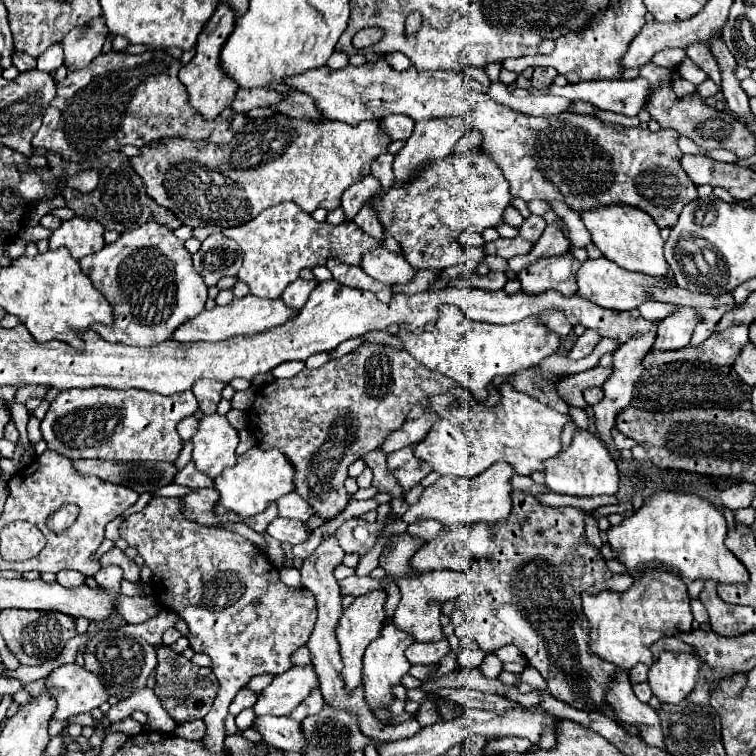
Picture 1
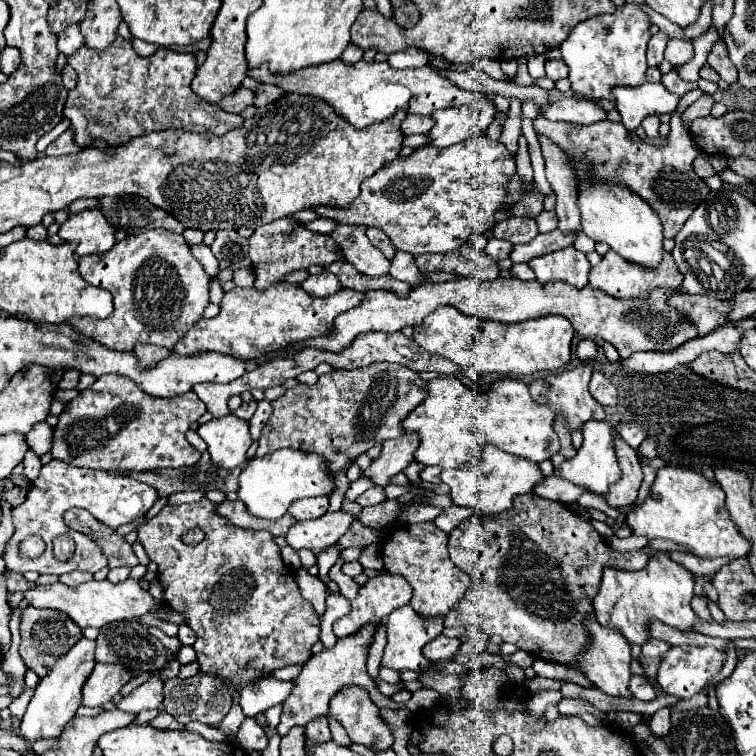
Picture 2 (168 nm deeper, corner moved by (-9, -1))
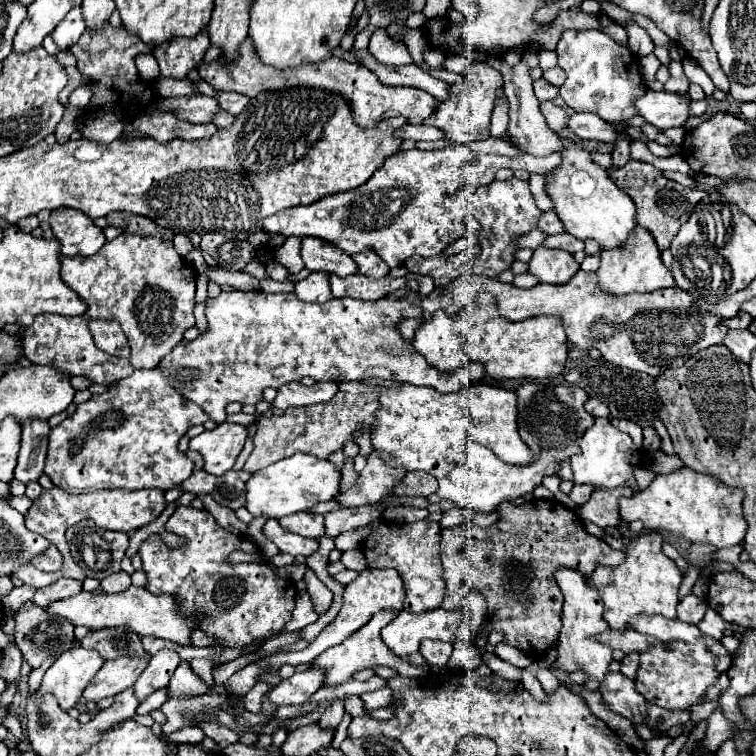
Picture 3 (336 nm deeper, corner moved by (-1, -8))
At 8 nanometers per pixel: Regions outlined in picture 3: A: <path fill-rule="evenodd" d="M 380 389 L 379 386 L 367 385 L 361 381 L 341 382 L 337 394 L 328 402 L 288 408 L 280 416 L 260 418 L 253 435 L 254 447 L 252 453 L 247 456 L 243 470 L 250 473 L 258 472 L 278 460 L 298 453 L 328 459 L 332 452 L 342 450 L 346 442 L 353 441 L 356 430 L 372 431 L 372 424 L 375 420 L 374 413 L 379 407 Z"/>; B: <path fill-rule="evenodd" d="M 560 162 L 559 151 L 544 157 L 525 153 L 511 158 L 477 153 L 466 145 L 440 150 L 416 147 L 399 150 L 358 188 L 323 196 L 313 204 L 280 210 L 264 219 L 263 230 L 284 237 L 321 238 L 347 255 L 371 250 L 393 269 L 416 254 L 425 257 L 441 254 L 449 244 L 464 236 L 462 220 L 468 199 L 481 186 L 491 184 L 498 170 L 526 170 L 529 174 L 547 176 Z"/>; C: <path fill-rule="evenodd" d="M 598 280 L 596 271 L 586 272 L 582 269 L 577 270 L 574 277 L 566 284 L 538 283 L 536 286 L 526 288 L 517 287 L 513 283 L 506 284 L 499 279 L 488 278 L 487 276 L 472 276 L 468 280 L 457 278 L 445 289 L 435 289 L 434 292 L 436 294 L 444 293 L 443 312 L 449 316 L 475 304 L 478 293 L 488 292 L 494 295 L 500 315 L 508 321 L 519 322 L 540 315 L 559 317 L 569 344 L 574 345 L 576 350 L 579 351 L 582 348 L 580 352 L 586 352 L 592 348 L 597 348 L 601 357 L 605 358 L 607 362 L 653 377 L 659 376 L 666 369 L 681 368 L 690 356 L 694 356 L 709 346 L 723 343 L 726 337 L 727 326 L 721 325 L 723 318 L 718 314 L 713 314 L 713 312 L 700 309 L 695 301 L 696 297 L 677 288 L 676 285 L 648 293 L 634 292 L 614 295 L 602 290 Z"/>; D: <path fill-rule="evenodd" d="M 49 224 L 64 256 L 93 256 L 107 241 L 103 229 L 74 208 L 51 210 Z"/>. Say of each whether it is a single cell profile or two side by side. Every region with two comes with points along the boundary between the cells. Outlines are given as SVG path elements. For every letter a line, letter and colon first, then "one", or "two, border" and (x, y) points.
A: one
B: one
C: one
D: one

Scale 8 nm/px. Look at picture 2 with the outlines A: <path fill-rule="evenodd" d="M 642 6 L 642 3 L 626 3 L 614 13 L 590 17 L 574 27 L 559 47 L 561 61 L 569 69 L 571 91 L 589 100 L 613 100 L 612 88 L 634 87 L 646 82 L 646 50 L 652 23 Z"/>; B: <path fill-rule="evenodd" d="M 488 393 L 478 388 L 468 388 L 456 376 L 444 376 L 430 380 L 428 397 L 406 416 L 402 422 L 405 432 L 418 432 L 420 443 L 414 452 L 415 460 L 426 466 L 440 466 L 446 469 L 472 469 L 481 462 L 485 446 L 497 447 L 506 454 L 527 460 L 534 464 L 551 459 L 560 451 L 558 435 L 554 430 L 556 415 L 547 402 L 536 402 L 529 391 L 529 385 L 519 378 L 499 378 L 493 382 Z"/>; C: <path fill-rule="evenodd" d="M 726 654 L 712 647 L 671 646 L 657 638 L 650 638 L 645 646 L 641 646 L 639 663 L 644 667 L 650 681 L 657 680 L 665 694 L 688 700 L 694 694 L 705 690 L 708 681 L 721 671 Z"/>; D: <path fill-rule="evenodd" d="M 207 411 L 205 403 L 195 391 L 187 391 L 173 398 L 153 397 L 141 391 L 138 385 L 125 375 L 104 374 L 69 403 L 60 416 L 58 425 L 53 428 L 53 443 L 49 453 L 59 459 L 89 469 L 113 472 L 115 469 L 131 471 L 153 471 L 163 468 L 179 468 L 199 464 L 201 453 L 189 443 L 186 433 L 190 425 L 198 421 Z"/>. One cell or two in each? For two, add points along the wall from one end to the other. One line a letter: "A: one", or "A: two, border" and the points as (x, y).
A: one
B: one
C: two, border (670, 645), (661, 656), (655, 679)
D: one

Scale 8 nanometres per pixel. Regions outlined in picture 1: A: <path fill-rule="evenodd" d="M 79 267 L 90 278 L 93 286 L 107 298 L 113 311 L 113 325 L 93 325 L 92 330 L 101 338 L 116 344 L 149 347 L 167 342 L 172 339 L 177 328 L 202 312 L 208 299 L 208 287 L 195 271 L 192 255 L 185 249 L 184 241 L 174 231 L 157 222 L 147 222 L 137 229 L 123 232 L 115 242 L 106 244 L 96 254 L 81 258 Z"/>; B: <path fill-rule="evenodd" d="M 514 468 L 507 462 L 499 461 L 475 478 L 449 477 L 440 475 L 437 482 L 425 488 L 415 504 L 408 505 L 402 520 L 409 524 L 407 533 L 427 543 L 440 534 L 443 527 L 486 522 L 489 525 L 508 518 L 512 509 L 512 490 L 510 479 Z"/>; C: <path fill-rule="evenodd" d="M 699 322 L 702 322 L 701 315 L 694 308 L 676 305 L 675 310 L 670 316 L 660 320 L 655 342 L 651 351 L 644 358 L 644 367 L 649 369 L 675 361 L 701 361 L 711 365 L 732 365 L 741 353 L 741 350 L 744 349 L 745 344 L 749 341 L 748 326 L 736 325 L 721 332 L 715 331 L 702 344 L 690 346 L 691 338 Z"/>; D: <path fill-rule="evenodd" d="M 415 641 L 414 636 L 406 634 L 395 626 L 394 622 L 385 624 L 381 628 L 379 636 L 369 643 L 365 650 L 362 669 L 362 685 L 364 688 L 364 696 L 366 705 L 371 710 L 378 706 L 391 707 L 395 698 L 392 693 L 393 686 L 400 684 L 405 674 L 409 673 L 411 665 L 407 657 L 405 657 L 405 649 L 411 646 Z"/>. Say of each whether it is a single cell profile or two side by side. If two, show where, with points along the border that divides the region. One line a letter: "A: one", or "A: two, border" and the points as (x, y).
A: one
B: two, border (409, 524), (421, 518), (432, 517), (444, 526)
C: two, border (689, 345), (670, 350), (652, 349)
D: one

